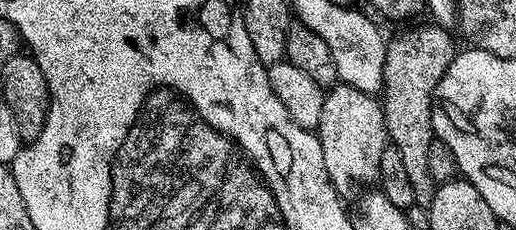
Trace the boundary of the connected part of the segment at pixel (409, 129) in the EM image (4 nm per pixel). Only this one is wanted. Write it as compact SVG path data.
M440 25L416 27L398 34L387 42L383 71L383 87L380 102L384 113L387 138L399 149L407 178L411 182L414 204L429 210L438 184L428 172L428 152L431 141L435 139L431 127L431 113L434 104L434 91L440 78L447 72L454 60L456 46L447 31Z

